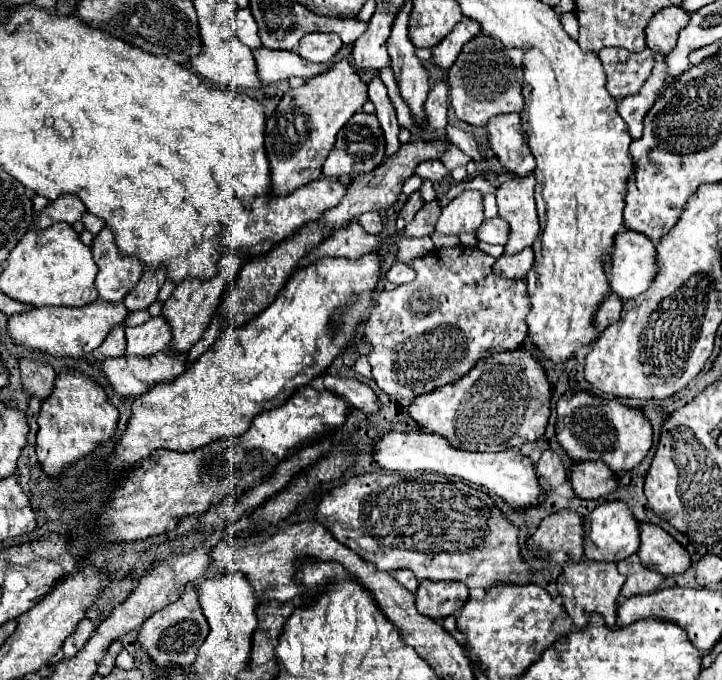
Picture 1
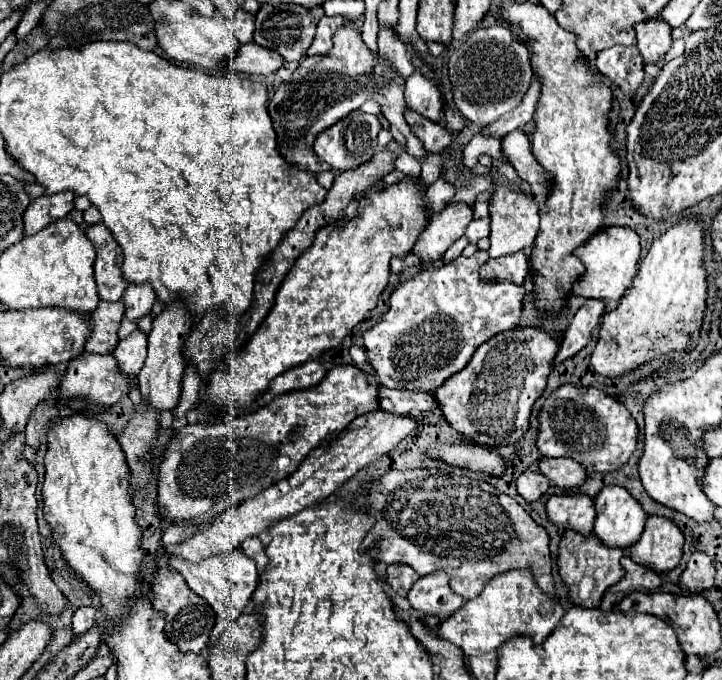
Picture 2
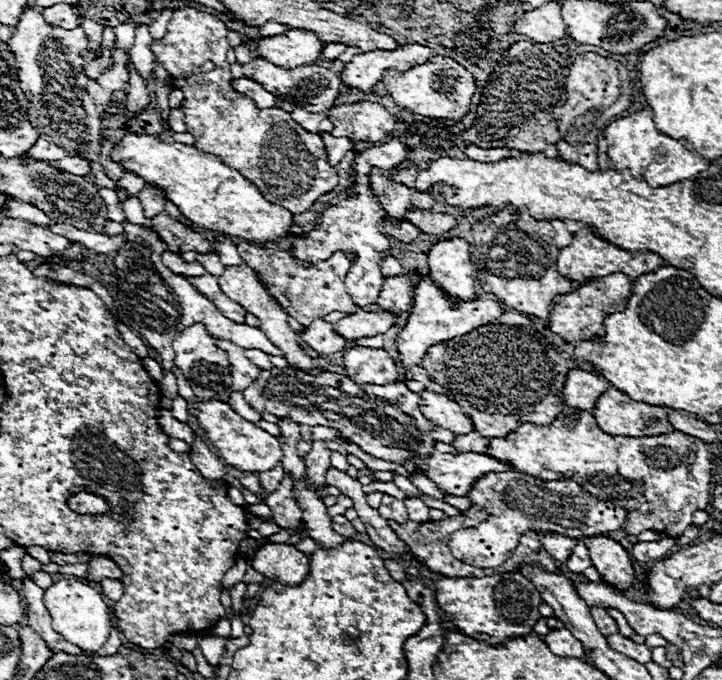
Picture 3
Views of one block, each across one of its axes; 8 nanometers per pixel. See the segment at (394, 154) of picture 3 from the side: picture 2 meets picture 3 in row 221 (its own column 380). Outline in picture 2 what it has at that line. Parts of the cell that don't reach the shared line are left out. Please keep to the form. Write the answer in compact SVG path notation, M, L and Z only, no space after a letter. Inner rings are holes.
M478 250L470 258L458 256L448 266L440 266L436 270L420 270L412 280L402 282L390 296L390 310L384 318L364 332L364 350L368 354L368 362L376 370L378 382L386 388L404 388L404 390L436 390L448 376L462 370L472 358L474 350L502 330L510 330L518 326L522 314L522 298L524 286L516 286L510 282L482 282L478 276L478 268L488 260L484 250Z

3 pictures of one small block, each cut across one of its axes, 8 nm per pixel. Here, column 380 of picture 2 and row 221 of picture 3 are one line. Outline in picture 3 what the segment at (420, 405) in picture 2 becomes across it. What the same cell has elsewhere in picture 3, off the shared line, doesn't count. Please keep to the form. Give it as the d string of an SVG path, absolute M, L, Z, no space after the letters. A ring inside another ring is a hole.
M386 220L384 230L400 242L412 242L420 234L420 230L408 220Z

